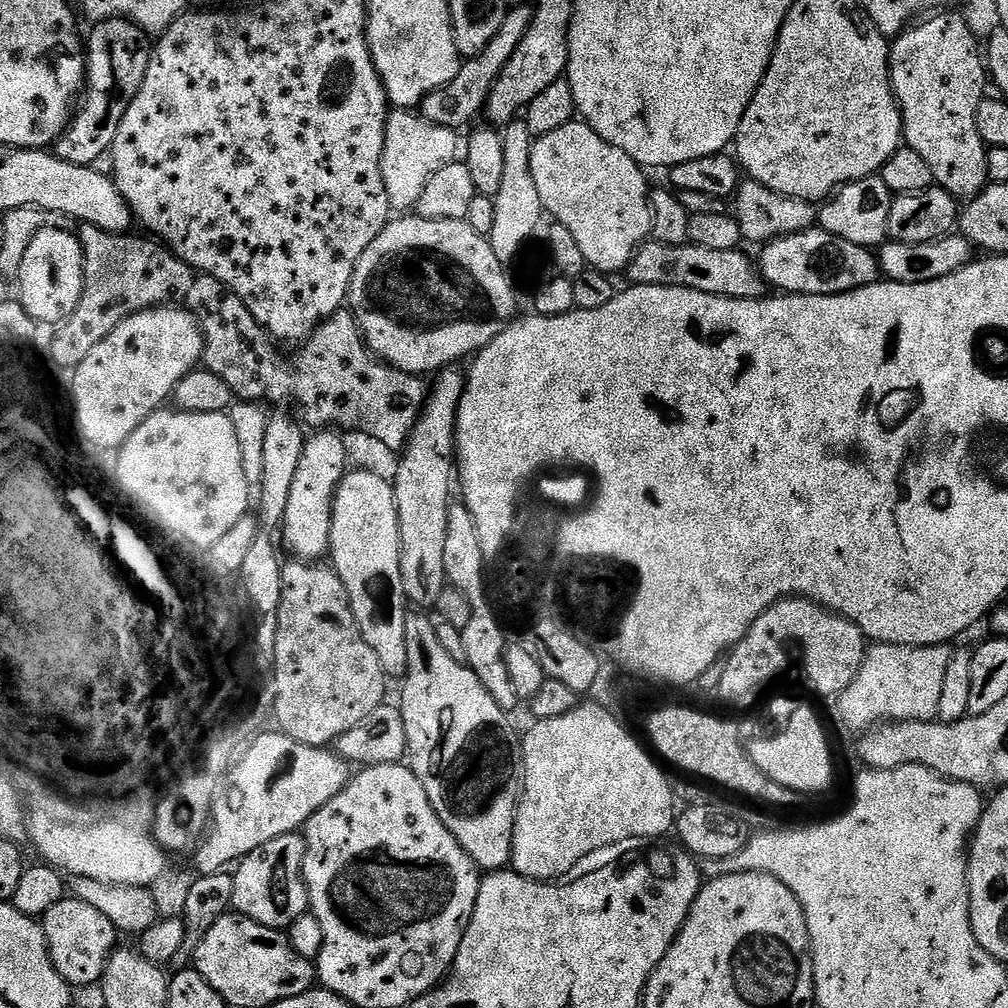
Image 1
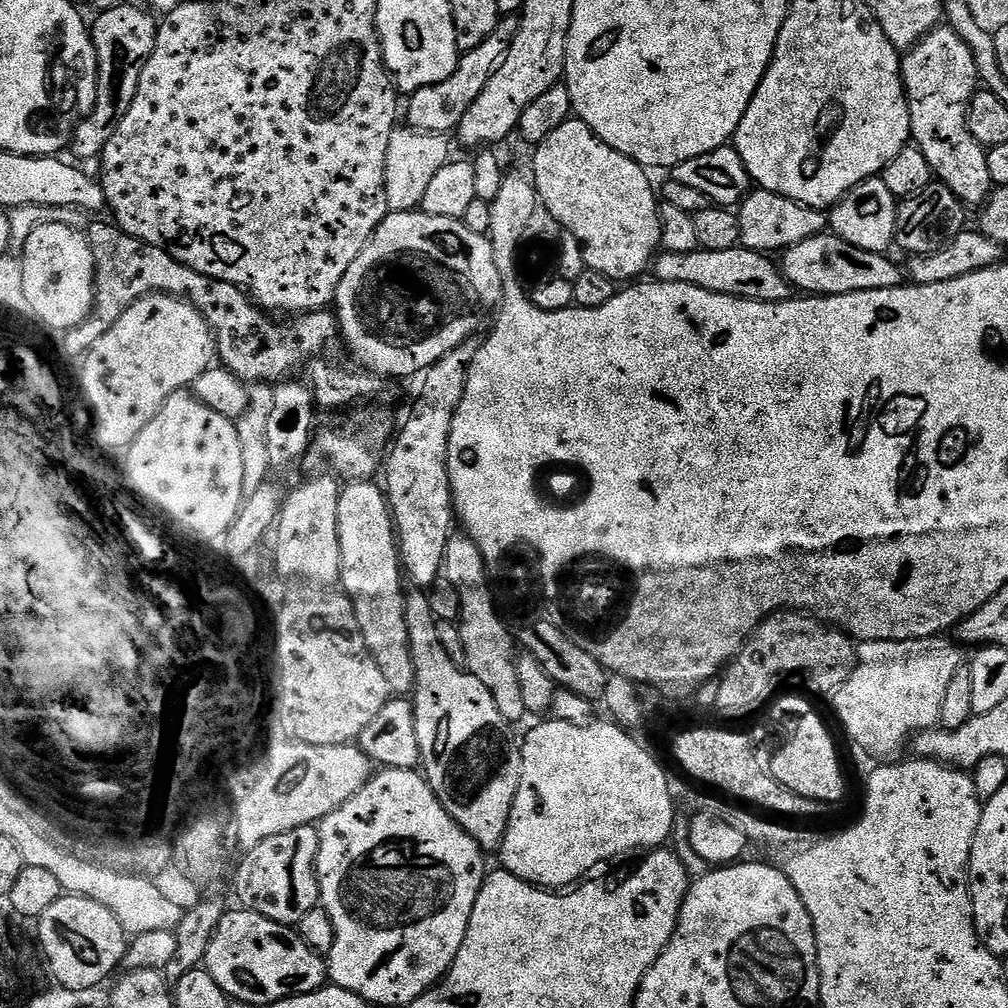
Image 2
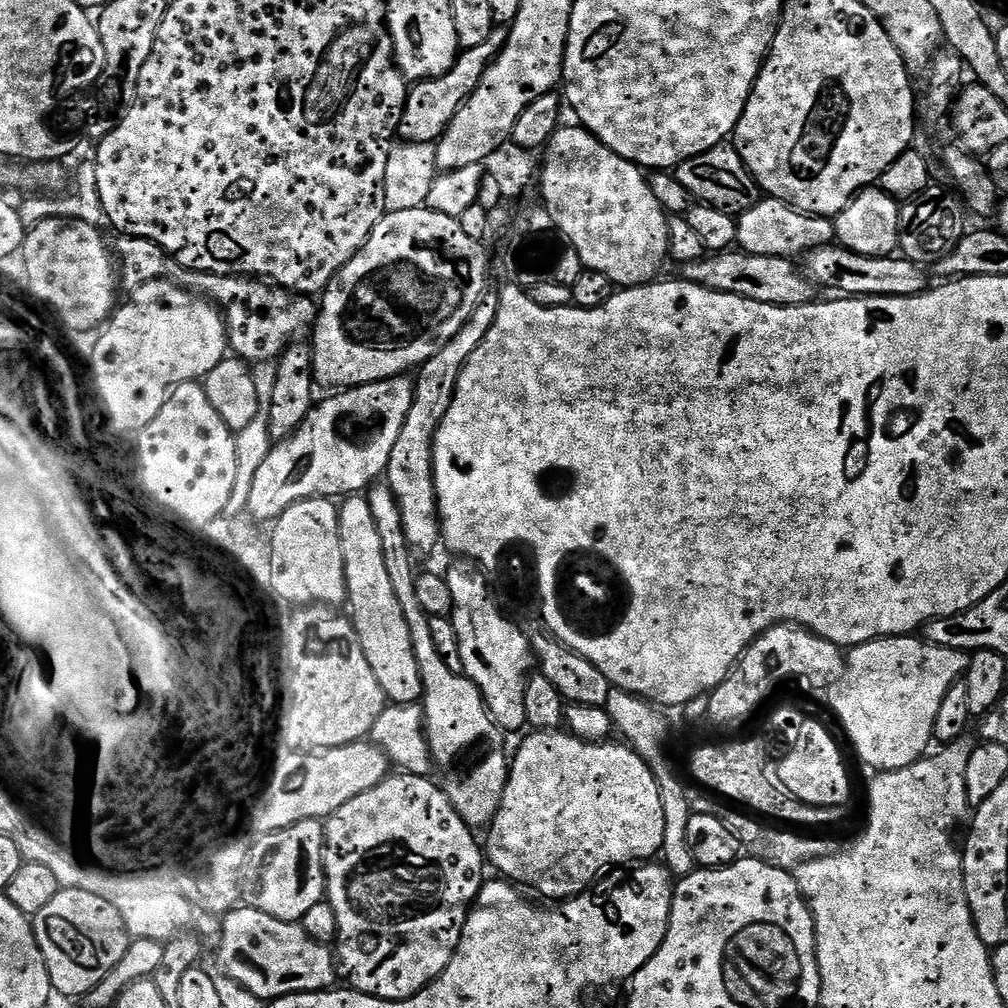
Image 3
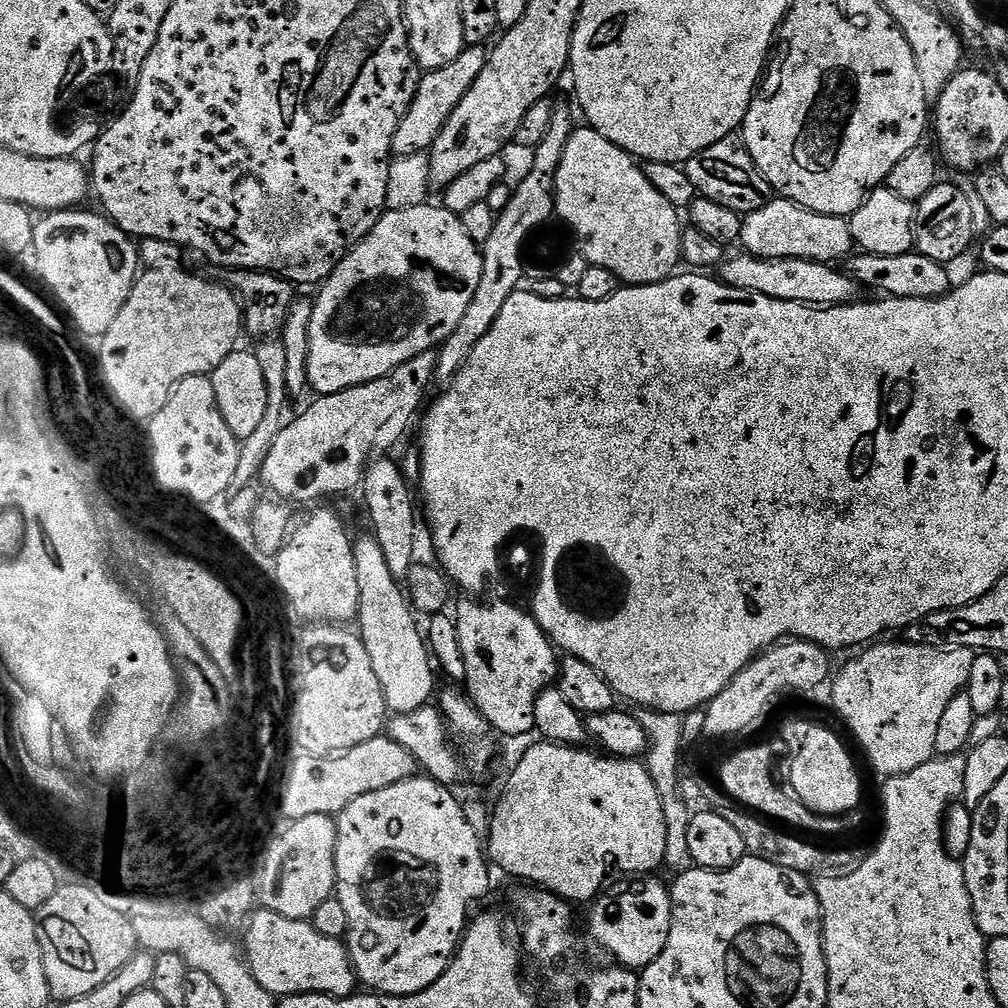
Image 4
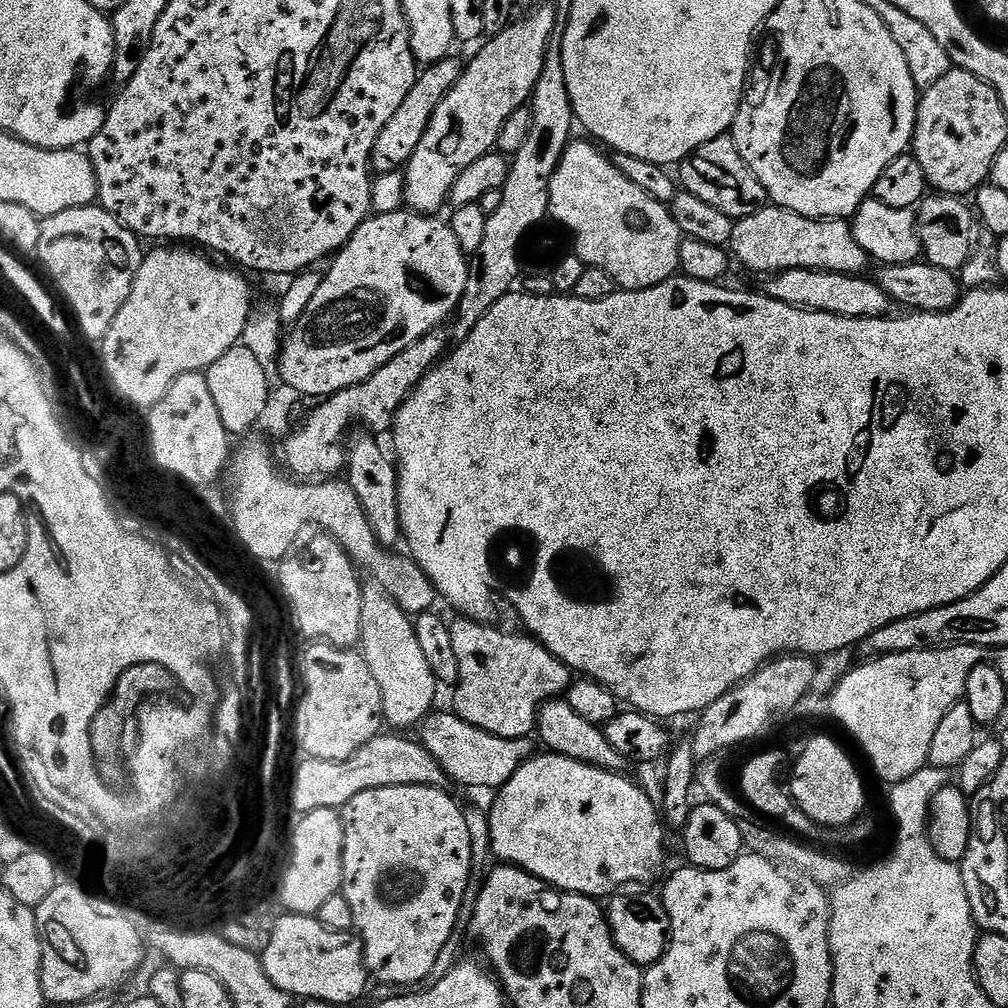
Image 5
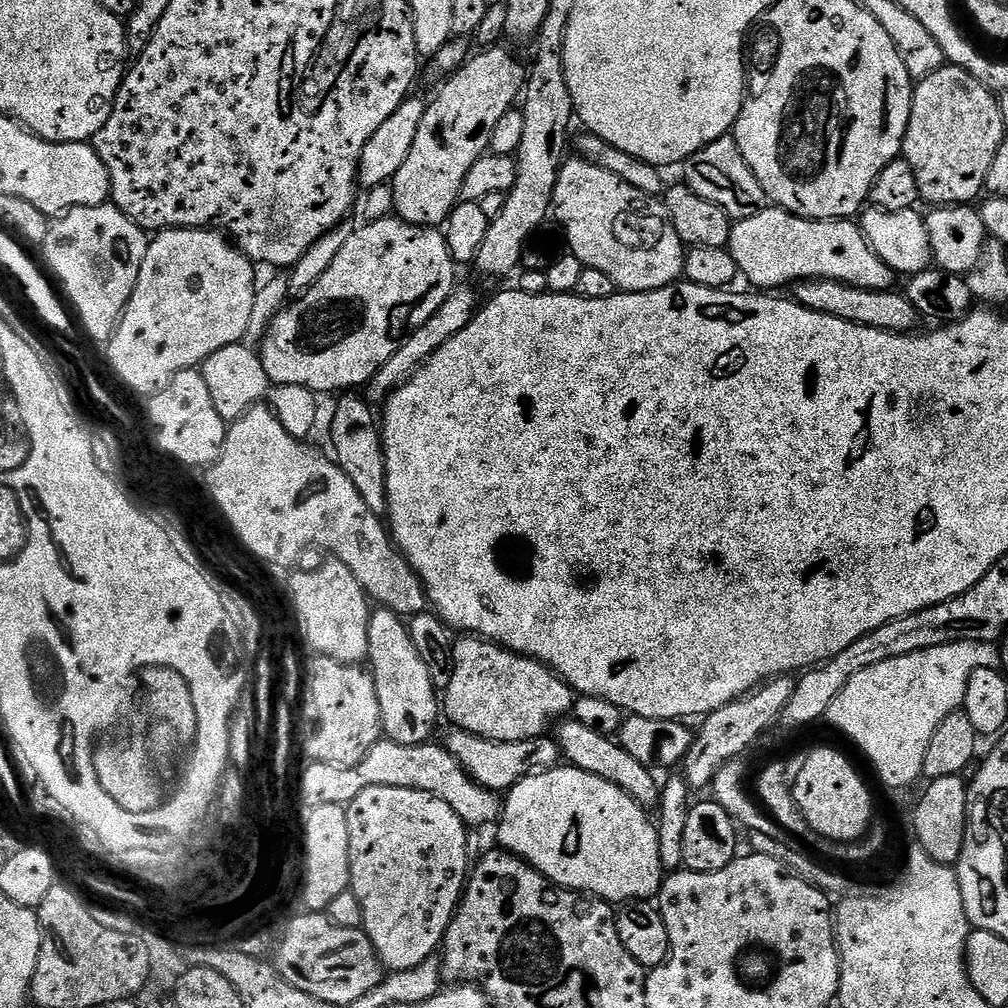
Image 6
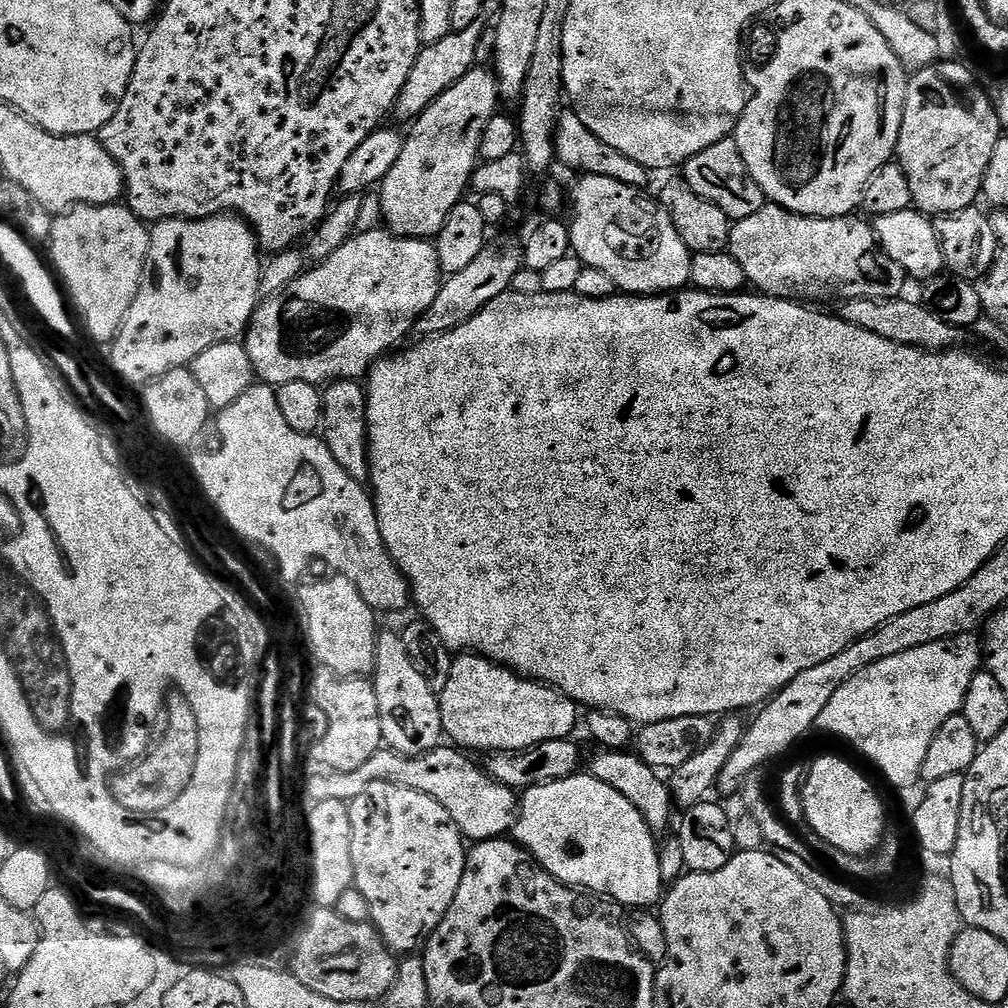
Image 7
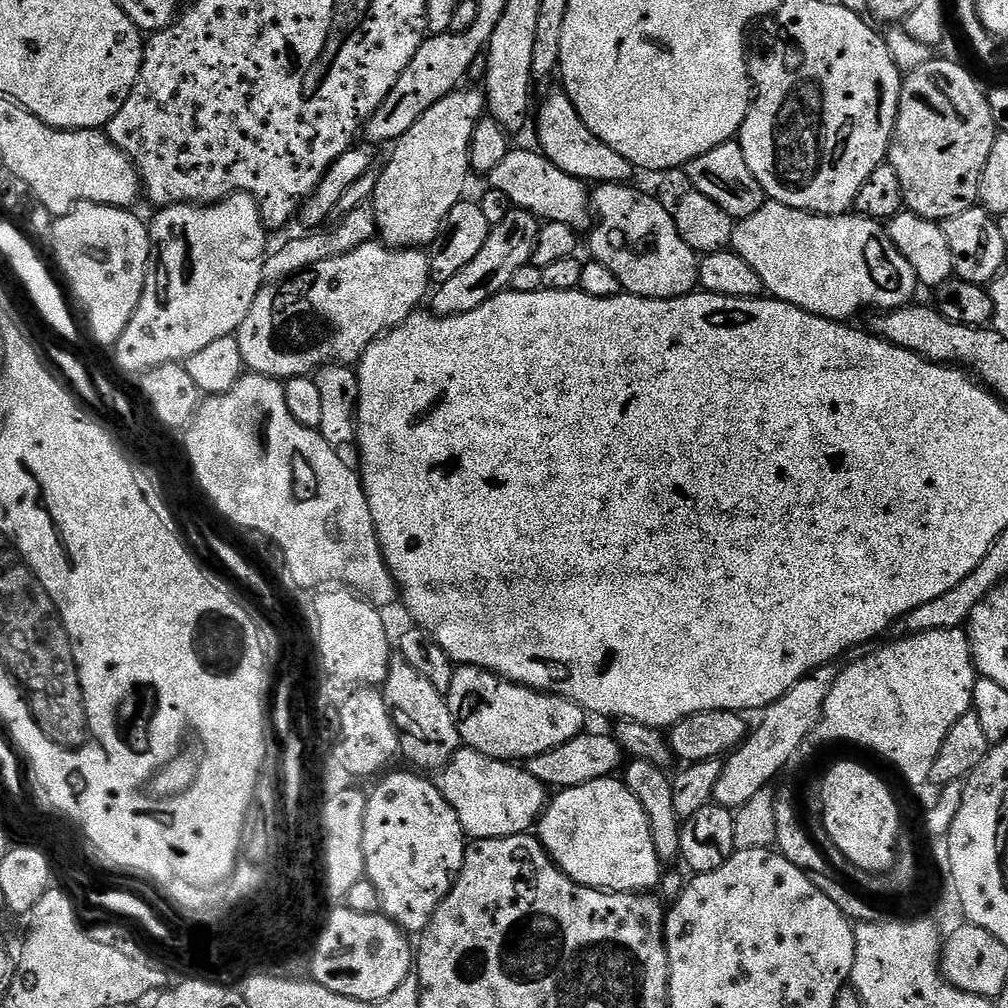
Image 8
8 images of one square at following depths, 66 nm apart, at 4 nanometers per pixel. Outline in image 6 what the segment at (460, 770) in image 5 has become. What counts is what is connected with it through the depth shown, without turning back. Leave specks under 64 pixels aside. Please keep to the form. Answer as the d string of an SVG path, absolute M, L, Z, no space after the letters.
M452 728L449 736L442 740L444 749L466 769L472 779L477 780L484 788L497 794L507 793L519 780L539 772L548 772L561 763L560 745L551 735L545 734L533 740L522 742L498 742L487 740L478 734L470 734L461 728Z

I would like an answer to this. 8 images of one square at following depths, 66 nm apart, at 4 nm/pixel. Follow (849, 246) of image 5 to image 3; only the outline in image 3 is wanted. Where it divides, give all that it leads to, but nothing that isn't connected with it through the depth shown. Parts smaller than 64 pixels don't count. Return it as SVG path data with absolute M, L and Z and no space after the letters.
M764 198L750 210L740 213L736 238L739 247L750 254L800 258L816 248L829 247L834 240L834 224L831 219L800 212L783 200Z

